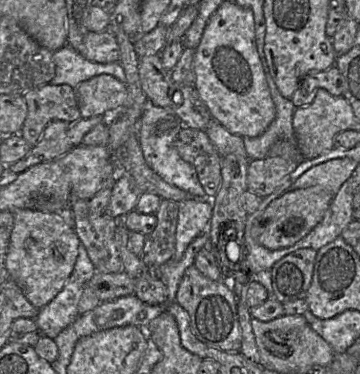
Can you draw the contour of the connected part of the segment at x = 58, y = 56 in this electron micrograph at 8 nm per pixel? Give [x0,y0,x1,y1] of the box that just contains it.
[49,44,126,89]

